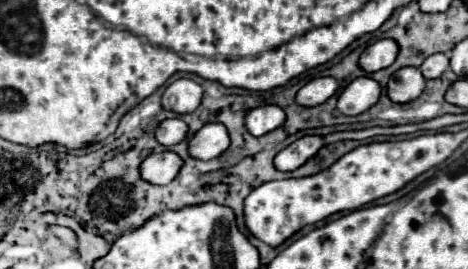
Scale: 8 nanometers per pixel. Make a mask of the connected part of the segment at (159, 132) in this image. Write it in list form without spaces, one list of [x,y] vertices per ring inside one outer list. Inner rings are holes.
[[[179,118],[163,120],[155,130],[155,138],[163,146],[173,146],[173,144],[181,142],[185,136],[187,136],[187,124]]]

